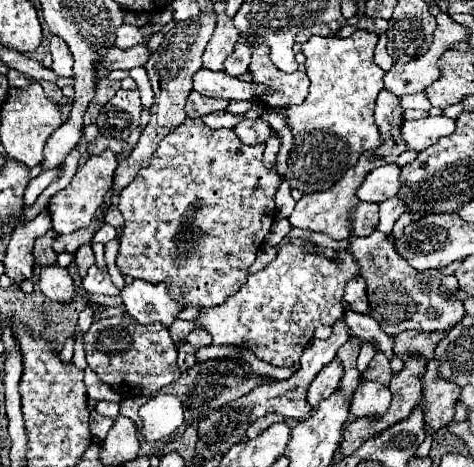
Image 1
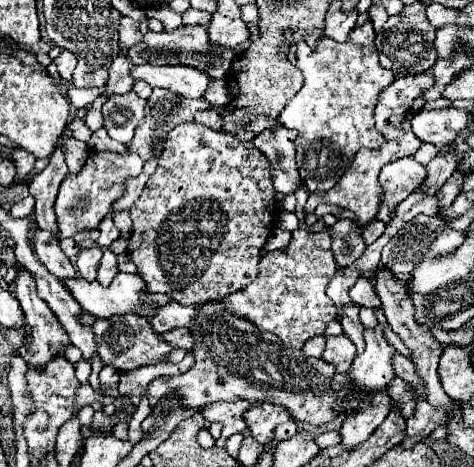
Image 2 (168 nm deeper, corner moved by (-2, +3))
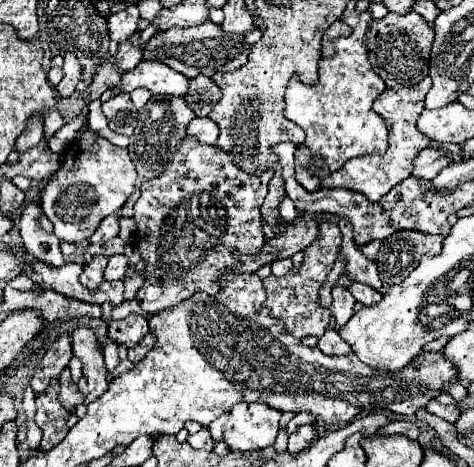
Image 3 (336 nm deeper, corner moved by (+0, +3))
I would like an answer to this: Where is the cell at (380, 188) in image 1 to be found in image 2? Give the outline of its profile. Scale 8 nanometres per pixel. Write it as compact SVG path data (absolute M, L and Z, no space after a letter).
M413 157L399 159L399 161L385 165L381 169L381 177L379 177L381 187L383 187L383 203L381 203L381 211L375 219L389 223L391 221L389 205L399 205L425 179L427 179L425 165L417 163Z

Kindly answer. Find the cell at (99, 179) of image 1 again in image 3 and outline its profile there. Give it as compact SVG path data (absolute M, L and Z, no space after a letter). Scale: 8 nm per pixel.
M85 129L65 151L59 171L41 193L41 209L53 223L55 235L61 241L79 243L89 239L107 215L117 213L125 205L135 191L135 179L137 171L129 151L115 147L105 137Z

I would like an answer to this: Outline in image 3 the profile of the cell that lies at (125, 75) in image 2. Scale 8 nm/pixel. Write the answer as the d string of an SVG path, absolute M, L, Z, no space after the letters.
M123 43L123 45L119 45L119 51L117 51L115 59L117 59L119 73L125 73L125 71L131 71L139 65L141 51L137 47L133 47L131 43Z

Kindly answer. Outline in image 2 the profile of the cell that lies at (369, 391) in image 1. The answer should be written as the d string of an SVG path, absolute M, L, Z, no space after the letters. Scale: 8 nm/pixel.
M385 393L373 395L373 405L361 405L359 413L351 413L341 427L341 445L351 451L359 443L367 441L369 435L385 421L389 415L389 397Z

